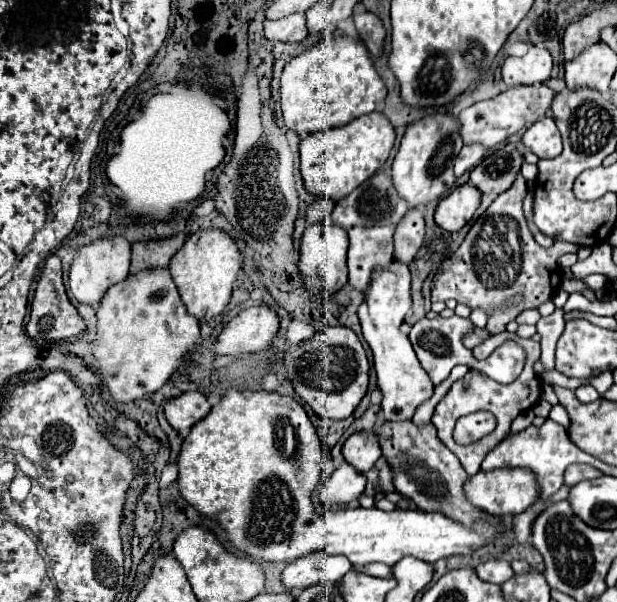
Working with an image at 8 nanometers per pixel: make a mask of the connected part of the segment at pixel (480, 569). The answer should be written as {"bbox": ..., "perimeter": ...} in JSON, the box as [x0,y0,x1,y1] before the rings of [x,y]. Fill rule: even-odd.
{"bbox":[476,561,514,583],"perimeter":[[[486,561],[486,563],[480,563],[476,567],[476,573],[482,581],[488,581],[488,583],[506,583],[510,577],[514,577],[514,571],[510,567],[508,561]]]}

